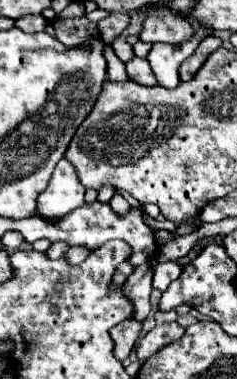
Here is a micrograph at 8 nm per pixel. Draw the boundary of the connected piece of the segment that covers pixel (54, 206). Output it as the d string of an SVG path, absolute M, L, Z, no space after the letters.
M60 160L48 188L38 196L40 218L60 218L84 204L84 186L76 178L76 170L70 162Z

